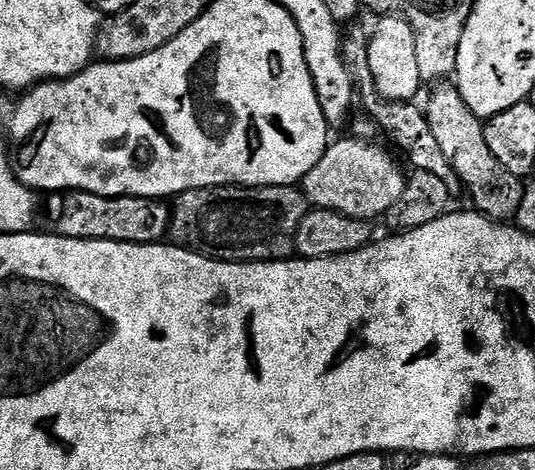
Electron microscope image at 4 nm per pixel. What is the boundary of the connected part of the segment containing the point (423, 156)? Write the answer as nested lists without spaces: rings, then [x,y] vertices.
[[[360,28],[352,29],[349,34],[347,32],[341,41],[343,62],[347,66],[347,72],[350,74],[352,82],[356,85],[359,101],[360,98],[362,100],[363,113],[373,120],[382,134],[385,133],[387,138],[406,154],[414,170],[429,172],[439,178],[446,185],[450,197],[458,200],[461,194],[464,194],[463,184],[448,160],[444,158],[444,154],[430,130],[425,111],[420,106],[418,108],[414,102],[386,100],[374,86],[375,82],[370,62],[368,62],[369,41],[367,32],[365,34]]]

